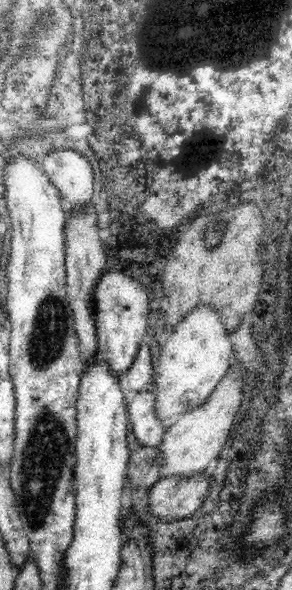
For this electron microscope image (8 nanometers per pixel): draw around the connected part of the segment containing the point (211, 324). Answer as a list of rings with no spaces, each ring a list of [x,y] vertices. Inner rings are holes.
[[[198,305],[174,329],[160,350],[151,389],[155,394],[154,411],[159,419],[172,422],[185,412],[205,403],[225,378],[233,359],[232,334],[225,331],[221,311],[213,305]]]

